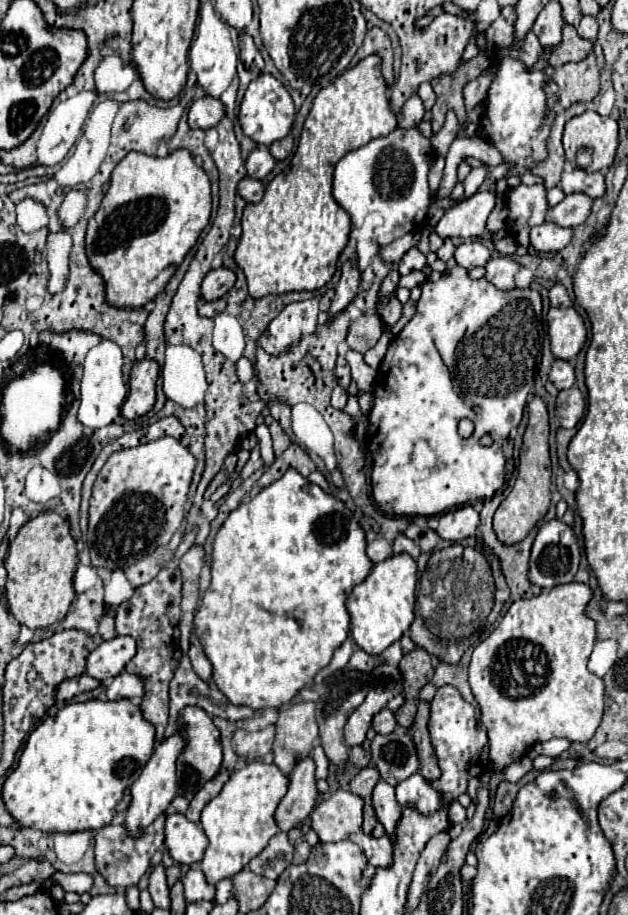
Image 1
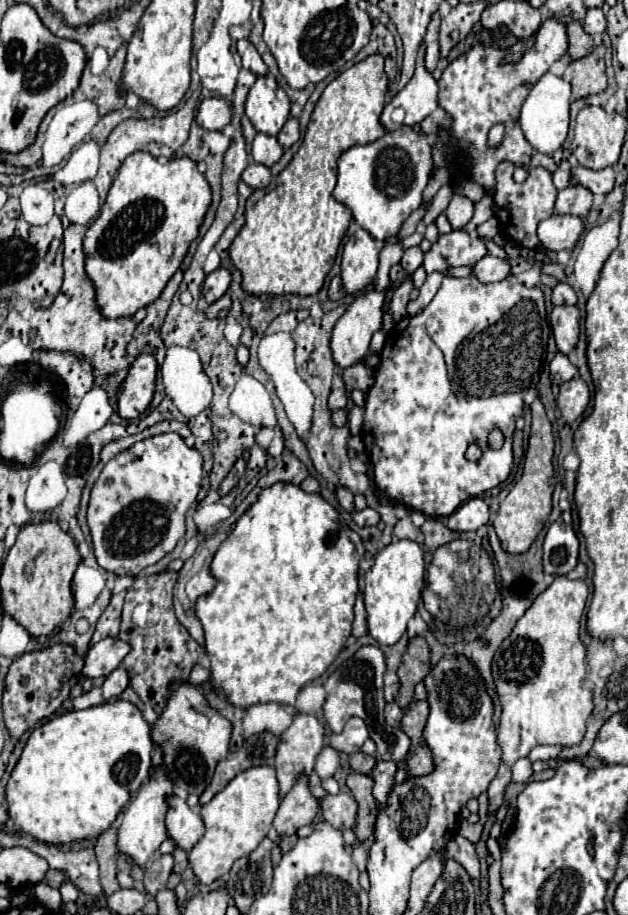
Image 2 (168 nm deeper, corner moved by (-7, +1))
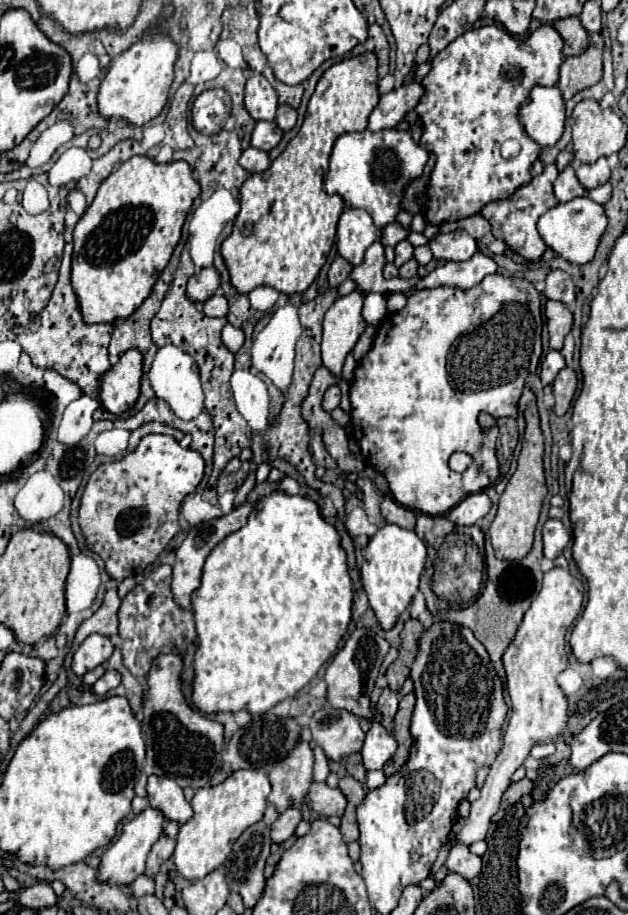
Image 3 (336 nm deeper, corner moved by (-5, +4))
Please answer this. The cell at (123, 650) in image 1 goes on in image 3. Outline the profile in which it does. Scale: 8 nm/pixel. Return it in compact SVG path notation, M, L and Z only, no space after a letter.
M91 634L77 648L77 652L73 654L73 666L71 666L71 670L77 676L83 676L85 672L93 670L95 666L105 664L111 658L113 652L115 652L115 646L113 646L113 642L109 638L105 638L101 634Z

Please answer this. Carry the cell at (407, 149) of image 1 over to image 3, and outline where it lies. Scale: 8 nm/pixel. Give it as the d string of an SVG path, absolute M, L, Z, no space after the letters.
M387 128L379 132L351 132L339 136L333 146L325 180L327 194L339 194L347 206L363 208L373 216L377 230L393 224L405 200L405 188L421 178L429 154L415 144L407 130Z

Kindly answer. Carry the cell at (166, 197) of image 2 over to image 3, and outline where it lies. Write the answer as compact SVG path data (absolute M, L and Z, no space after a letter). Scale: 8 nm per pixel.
M133 156L123 162L111 176L101 184L93 204L85 210L73 232L73 272L71 282L79 298L81 314L87 324L115 322L131 316L143 300L151 294L159 274L167 266L193 202L199 198L201 186L193 178L193 172L185 160L157 164L147 156Z

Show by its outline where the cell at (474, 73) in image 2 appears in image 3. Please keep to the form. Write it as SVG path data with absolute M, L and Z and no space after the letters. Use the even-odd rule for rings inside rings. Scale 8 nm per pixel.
M489 24L465 32L431 60L433 68L423 78L425 96L415 108L415 112L423 122L423 136L419 144L427 152L435 154L435 168L431 172L431 186L427 192L429 202L425 206L425 220L429 224L441 224L447 220L451 222L477 214L493 198L505 198L505 194L513 194L517 186L529 182L531 178L529 170L539 156L539 146L525 134L523 126L517 122L517 110L521 102L529 98L529 90L535 84L541 86L557 84L559 66L565 56L563 56L563 38L551 24L543 24L533 34L529 34L525 46L529 50L523 50L523 44L511 46L511 36L507 32L499 32L499 26ZM509 138L521 144L521 152L515 158L505 160L499 148Z

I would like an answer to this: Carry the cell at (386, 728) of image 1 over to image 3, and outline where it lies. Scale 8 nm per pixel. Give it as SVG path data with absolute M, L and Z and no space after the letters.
M383 688L381 696L379 696L379 710L385 716L385 720L393 720L393 716L397 714L397 704L399 704L399 696L395 692L391 692L389 688Z

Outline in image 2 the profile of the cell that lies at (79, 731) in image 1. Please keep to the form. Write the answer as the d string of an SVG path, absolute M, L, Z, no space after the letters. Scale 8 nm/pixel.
M123 699L83 711L67 711L49 719L31 733L7 781L7 833L27 833L35 841L47 845L71 845L75 841L99 837L129 803L131 793L147 781L151 749L151 727L145 723L141 711Z

